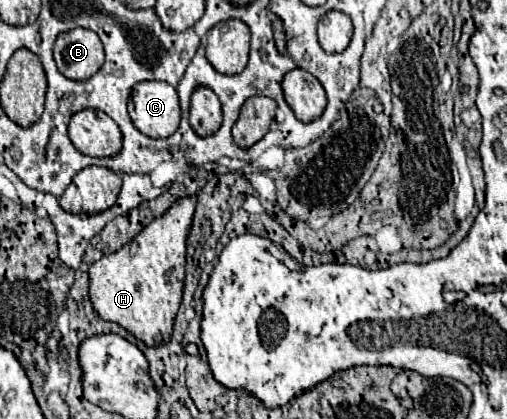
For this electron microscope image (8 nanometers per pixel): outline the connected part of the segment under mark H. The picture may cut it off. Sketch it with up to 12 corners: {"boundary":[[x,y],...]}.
{"boundary":[[196,196],[88,270],[94,310],[172,336]]}

